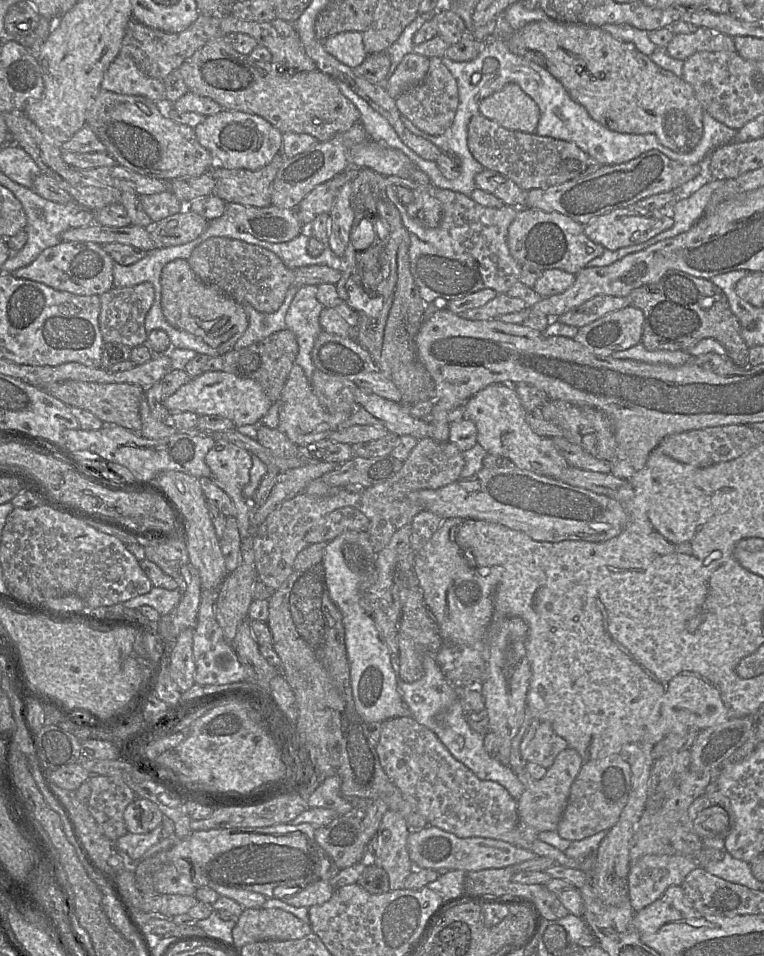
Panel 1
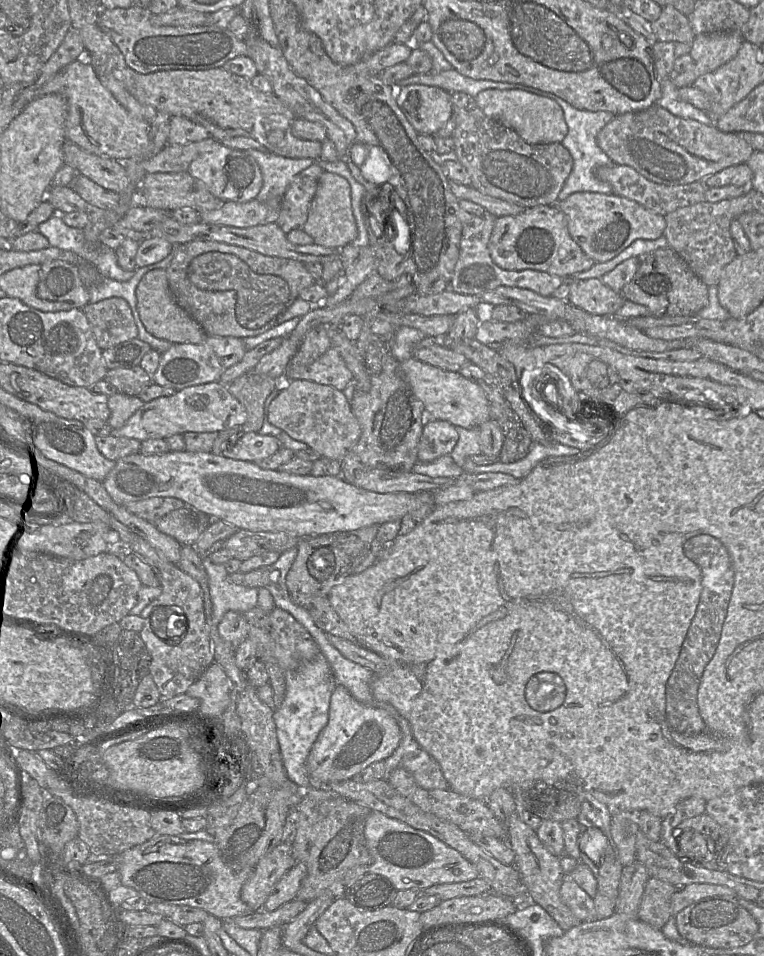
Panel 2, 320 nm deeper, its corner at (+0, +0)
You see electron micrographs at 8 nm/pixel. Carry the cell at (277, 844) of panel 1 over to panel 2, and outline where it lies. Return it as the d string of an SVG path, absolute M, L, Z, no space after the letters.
M158 835L121 853L121 885L139 893L148 903L191 906L219 919L246 916L253 911L241 899L241 890L254 868L234 871L221 856L215 843Z

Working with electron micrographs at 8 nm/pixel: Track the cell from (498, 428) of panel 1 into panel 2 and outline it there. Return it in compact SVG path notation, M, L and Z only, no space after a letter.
M414 357L400 363L401 370L416 397L423 403L426 417L446 420L463 428L479 427L490 419L490 402L476 382L459 372L443 370L423 363Z

